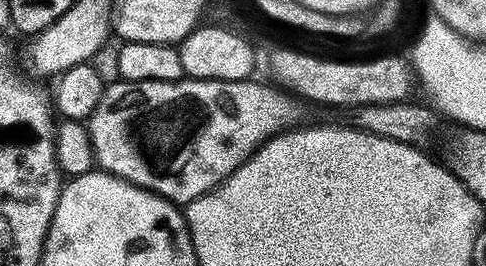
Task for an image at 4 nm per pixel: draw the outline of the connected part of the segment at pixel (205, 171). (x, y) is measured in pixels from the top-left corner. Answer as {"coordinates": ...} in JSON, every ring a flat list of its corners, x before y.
{"coordinates":[[115,79,115,82,104,84,103,94,101,94,97,107,93,114,93,142,94,142,94,164,105,173,112,173,129,183,141,186,142,189,148,189,150,193,156,193,170,201,172,205,186,207,193,199,211,192,223,182,237,167,241,167,250,159,251,154,259,146,263,145,271,137,279,133,286,133,288,129,296,124,299,117,300,102,296,100,290,92,276,87,274,84,262,85,256,79,245,81,196,81,194,79,180,79,177,81,124,81]]}

